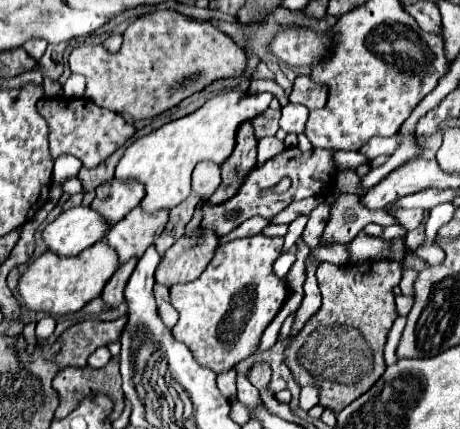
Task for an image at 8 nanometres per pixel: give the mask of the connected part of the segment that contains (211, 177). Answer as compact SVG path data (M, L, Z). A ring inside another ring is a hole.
M200 162L192 172L192 190L206 198L212 196L220 184L220 166L212 162Z

